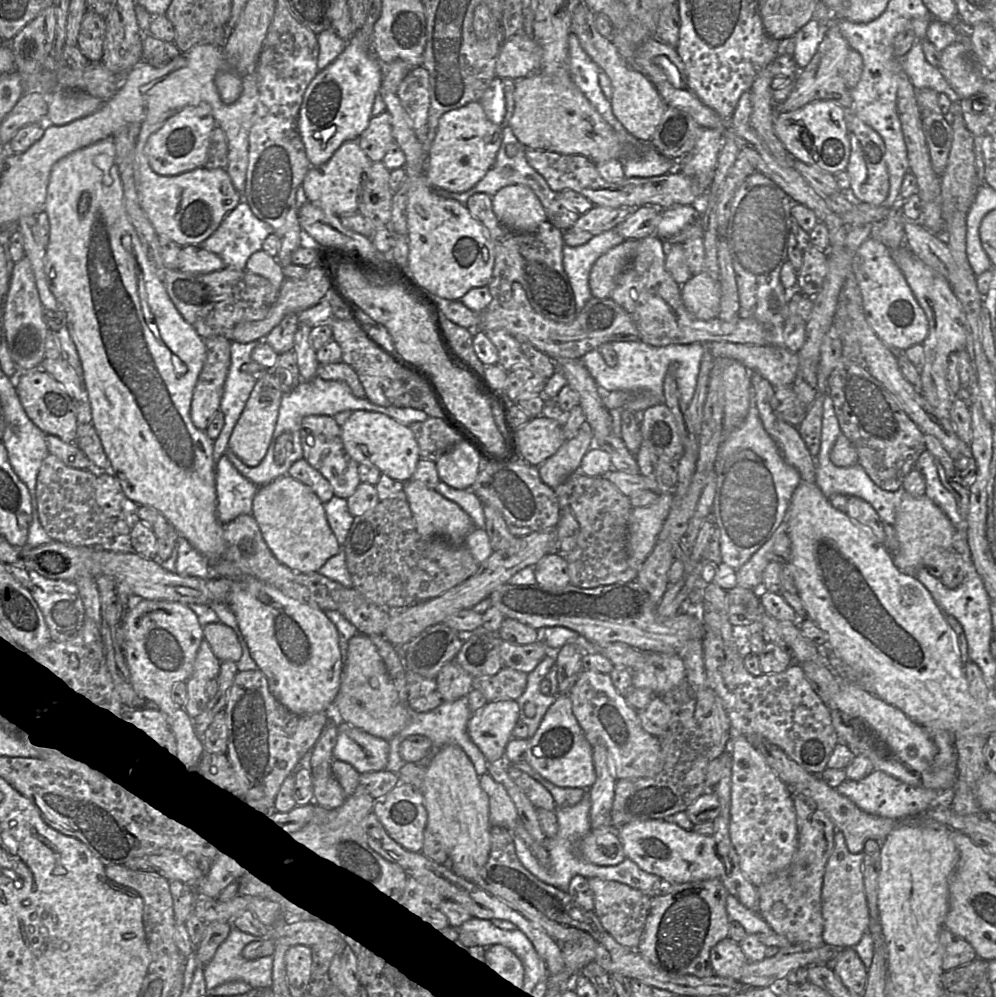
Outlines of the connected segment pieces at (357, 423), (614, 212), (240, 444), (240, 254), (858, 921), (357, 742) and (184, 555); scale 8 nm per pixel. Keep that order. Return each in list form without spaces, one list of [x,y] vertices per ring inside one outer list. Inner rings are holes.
[[[356,410],[341,426],[342,442],[348,454],[359,464],[373,464],[394,480],[407,482],[420,460],[419,446],[412,430],[379,412]]]
[[[594,206],[586,213],[580,215],[572,229],[591,233],[593,236],[614,229],[636,212],[638,207],[623,206],[610,208]]]
[[[273,372],[257,380],[228,441],[228,451],[232,451],[246,466],[256,466],[265,457],[275,429],[282,396]]]
[[[242,200],[201,245],[217,254],[225,267],[242,270],[249,257],[262,250],[264,240],[273,233],[274,229],[258,219],[246,201]]]
[[[836,830],[834,846],[828,858],[822,885],[822,938],[835,949],[853,948],[867,933],[869,912],[863,884],[863,853],[849,852],[844,835]]]
[[[339,721],[333,758],[351,764],[360,774],[386,770],[389,755],[387,740]]]
[[[178,537],[176,542],[177,560],[175,572],[182,576],[199,578],[221,577],[213,573],[211,564],[185,538]]]

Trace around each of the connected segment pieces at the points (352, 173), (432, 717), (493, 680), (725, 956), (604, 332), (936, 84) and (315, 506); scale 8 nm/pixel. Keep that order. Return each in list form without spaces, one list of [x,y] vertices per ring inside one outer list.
[[[358,140],[343,142],[327,162],[320,166],[310,167],[307,171],[301,186],[308,202],[338,217],[358,212],[362,177],[371,163],[359,146]]]
[[[468,695],[463,696],[455,701],[443,701],[438,707],[428,712],[414,712],[411,711],[410,722],[403,728],[398,737],[407,738],[410,735],[423,735],[428,737],[432,741],[432,748],[429,753],[417,762],[420,765],[428,767],[436,755],[436,753],[446,745],[458,745],[470,758],[474,765],[478,776],[482,776],[488,771],[488,762],[481,752],[481,750],[471,740],[467,725],[472,716],[472,712],[469,709]]]
[[[504,667],[493,676],[473,678],[473,688],[478,689],[488,702],[517,700],[525,691],[528,674]]]
[[[727,937],[711,948],[710,962],[716,975],[739,981],[748,960],[739,944]]]
[[[512,285],[510,308],[492,304],[479,314],[479,327],[474,331],[505,330],[517,339],[529,342],[548,355],[556,364],[561,359],[581,359],[589,351],[602,344],[616,341],[639,340],[639,331],[631,316],[611,297],[591,298],[570,323],[559,323],[536,312],[528,302],[522,286]]]
[[[916,41],[908,53],[900,58],[900,65],[916,90],[929,88],[938,94],[947,95],[951,102],[961,100],[942,76],[940,70],[926,60],[921,41]]]
[[[288,474],[258,487],[253,498],[251,515],[272,554],[292,570],[302,573],[318,572],[330,557],[338,553],[339,544],[327,521],[323,503],[312,489]]]

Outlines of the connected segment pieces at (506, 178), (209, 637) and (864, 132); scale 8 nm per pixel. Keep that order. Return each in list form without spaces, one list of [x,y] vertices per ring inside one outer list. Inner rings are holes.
[[[507,125],[503,127],[502,130],[502,142],[495,159],[495,166],[491,167],[486,175],[474,187],[472,187],[468,191],[461,193],[450,192],[440,188],[433,188],[433,192],[443,198],[453,199],[465,205],[468,198],[471,197],[473,194],[485,193],[492,197],[497,193],[498,190],[505,186],[521,184],[528,186],[538,197],[544,209],[547,210],[550,208],[553,202],[559,199],[559,192],[551,190],[544,177],[528,164],[525,156],[525,150],[526,147],[519,142],[510,126]],[[508,144],[512,144],[517,148],[517,154],[513,157],[509,157],[506,154],[506,147]]]
[[[208,623],[203,626],[204,639],[209,643],[213,654],[220,661],[237,662],[242,655],[242,648],[235,631],[221,623]]]
[[[845,110],[847,135],[851,152],[846,171],[850,179],[850,193],[854,201],[882,205],[889,192],[889,176],[886,166],[886,148],[881,136],[860,120],[853,110]]]

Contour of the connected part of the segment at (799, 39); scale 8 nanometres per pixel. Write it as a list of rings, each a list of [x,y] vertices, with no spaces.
[[[811,19],[793,36],[795,57],[792,58],[800,70],[809,64],[823,38],[824,28],[815,19]]]

